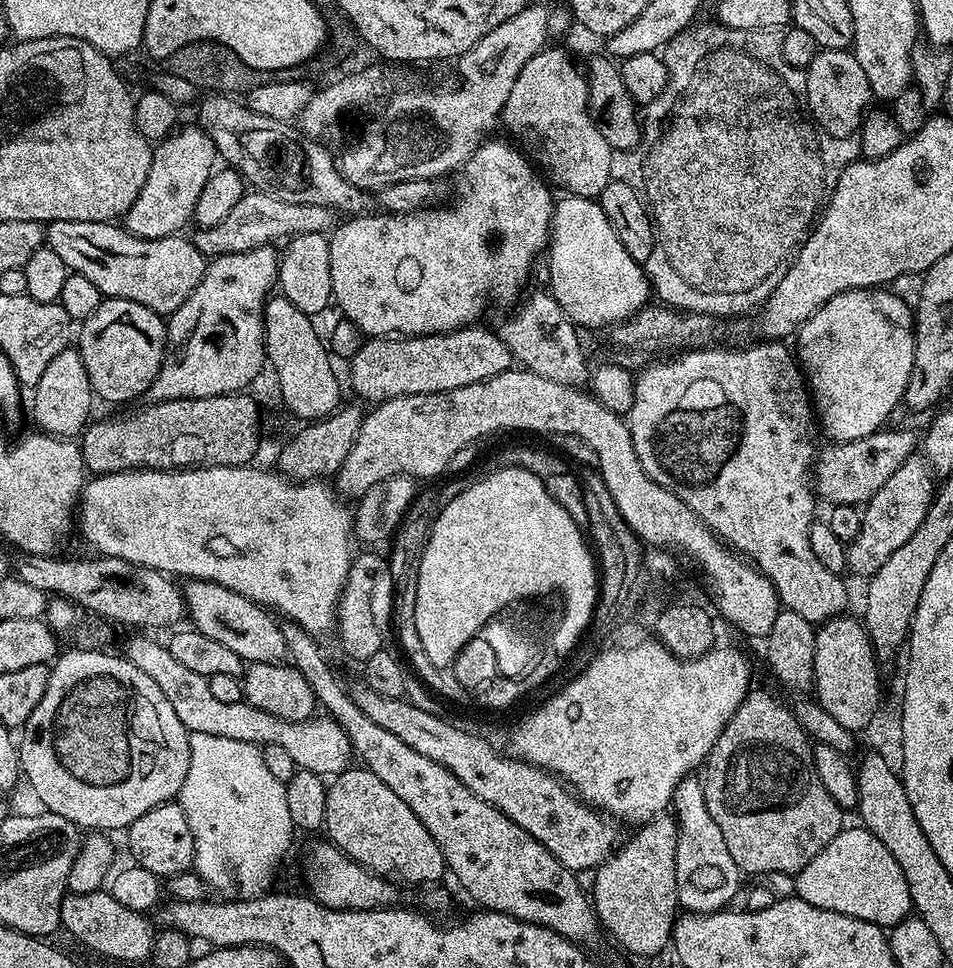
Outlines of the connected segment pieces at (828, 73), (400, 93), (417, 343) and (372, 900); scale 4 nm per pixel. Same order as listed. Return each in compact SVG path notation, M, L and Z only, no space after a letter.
M843 48L817 51L806 67L805 78L808 109L813 119L819 122L820 129L834 138L857 135L864 113L874 100L870 82L866 82L866 73L862 66L858 66L858 58Z
M529 3L527 8L514 14L514 18L506 18L502 26L494 26L494 30L486 34L486 38L474 42L470 50L458 57L454 64L456 77L453 80L436 84L433 88L428 84L408 84L405 88L394 89L389 94L384 109L365 126L360 141L353 148L339 153L340 173L356 188L379 190L394 182L435 181L436 176L444 176L455 168L456 171L463 169L464 163L491 133L488 131L495 124L501 123L506 98L510 98L510 89L514 87L518 74L522 74L522 66L526 66L526 62L534 58L534 54L544 51L549 43L548 36L550 37L550 11L544 4Z
M480 327L456 328L452 332L436 332L432 336L399 335L365 339L358 354L354 354L347 365L347 368L349 367L348 376L352 379L352 388L361 396L361 398L359 397L361 401L379 402L399 396L449 392L455 388L489 380L498 374L509 371L513 367L514 359L506 342L502 340L496 330Z
M321 838L317 844L308 848L304 856L304 876L308 879L307 891L313 900L324 904L327 908L342 908L355 910L358 908L383 908L397 903L397 885L383 880L380 876L373 876L356 860L352 860L327 839Z

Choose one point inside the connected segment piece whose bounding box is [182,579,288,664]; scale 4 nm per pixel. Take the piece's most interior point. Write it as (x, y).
(250, 629)

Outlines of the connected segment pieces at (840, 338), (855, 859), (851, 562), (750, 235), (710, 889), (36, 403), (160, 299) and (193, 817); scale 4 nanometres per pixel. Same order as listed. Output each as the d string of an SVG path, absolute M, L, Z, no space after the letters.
M880 286L843 292L821 306L798 329L795 340L798 360L806 373L806 383L810 389L819 427L823 431L825 428L832 435L833 441L864 438L883 429L889 423L888 415L895 410L896 404L898 408L903 401L906 382L914 366L916 325L913 309L908 302L895 291L885 290Z
M863 826L855 827L845 827L841 830L822 851L814 854L814 858L810 858L810 862L806 862L803 870L795 873L795 895L810 902L810 906L834 910L850 918L862 918L862 922L870 922L890 930L913 911L910 886L906 886L906 874L902 874L898 862L894 862L894 854L890 854L890 850L886 850L886 846L882 846L882 842L878 842L878 838L874 838L872 832Z
M916 454L909 457L890 475L886 484L881 486L866 504L860 521L860 533L847 545L849 573L871 578L875 572L882 570L882 562L886 562L886 558L890 558L890 554L894 554L894 550L903 546L910 534L914 534L914 530L922 526L928 507L932 505L932 480L934 481L934 473L928 467L927 460Z
M680 42L665 44L662 49L662 59L665 70L668 71L668 80L665 88L642 108L642 135L640 143L632 148L613 151L610 170L613 180L626 182L632 186L634 192L642 197L649 207L656 232L663 232L664 245L667 245L671 253L673 264L688 278L692 284L700 285L700 288L719 289L721 291L739 291L740 288L748 288L748 285L760 281L765 272L772 270L784 252L788 251L804 232L806 224L811 224L810 216L815 216L816 196L820 196L820 160L816 160L816 144L812 144L812 132L808 127L800 124L791 109L791 97L785 92L784 84L767 72L759 64L753 64L748 57L736 54L718 54L718 56L698 56L692 58L688 52L682 50Z
M695 775L688 776L674 790L671 811L677 824L677 902L684 912L718 912L729 907L728 904L736 896L740 888L742 873L740 867L730 858L730 850L726 850L726 838L722 838L722 830L718 830L718 822L714 822L710 810L706 806L706 794L703 783Z
M75 347L64 348L62 354L57 354L54 362L46 366L42 378L38 378L34 395L36 397L32 400L32 416L36 419L35 427L39 431L65 438L76 438L83 433L90 423L88 415L92 412L94 393L86 366Z
M53 220L46 228L46 244L66 262L69 270L82 274L98 286L101 297L114 299L129 299L130 302L141 303L160 317L171 316L186 298L198 286L198 282L204 276L206 257L194 245L191 239L177 234L166 238L142 238L129 232L127 228L116 222L78 222L77 220Z
M197 732L191 733L188 741L190 770L186 770L186 782L182 782L178 803L186 814L186 822L190 822L190 834L194 834L192 868L205 885L221 897L251 898L267 893L273 887L272 879L292 844L294 833L290 809L286 806L285 783L270 774L257 745Z

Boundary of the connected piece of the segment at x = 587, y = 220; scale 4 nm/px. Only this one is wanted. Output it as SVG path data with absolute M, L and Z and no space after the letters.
M571 194L561 197L552 210L550 243L546 249L550 293L581 329L607 329L621 320L629 320L650 300L650 285L642 265L626 254L618 234L614 234L614 226L610 226L593 197Z

